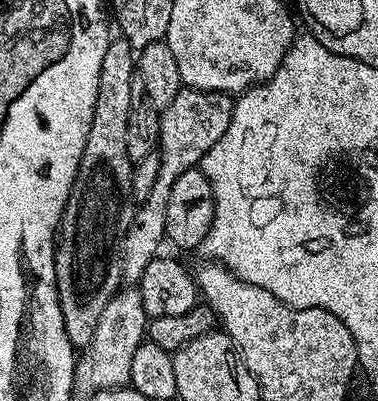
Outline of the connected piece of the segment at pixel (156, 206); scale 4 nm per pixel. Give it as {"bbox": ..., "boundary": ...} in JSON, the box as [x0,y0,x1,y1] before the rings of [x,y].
{"bbox":[122,87,233,285],"boundary":[[[183,87],[168,107],[160,112],[158,118],[158,147],[156,149],[160,158],[160,171],[156,173],[156,182],[152,182],[152,190],[149,191],[148,198],[144,198],[144,202],[135,207],[134,217],[128,226],[126,237],[122,239],[122,278],[127,285],[137,285],[139,278],[144,274],[144,269],[148,266],[148,262],[152,262],[163,251],[162,244],[164,245],[164,241],[166,240],[166,207],[168,206],[168,194],[172,194],[172,182],[176,182],[176,178],[180,178],[180,174],[184,174],[184,170],[197,168],[201,165],[204,154],[208,154],[208,150],[212,150],[212,146],[216,146],[216,142],[220,142],[220,138],[224,138],[224,130],[228,130],[228,122],[232,118],[233,113],[233,99],[227,93],[197,92],[193,88],[187,87]]]}

